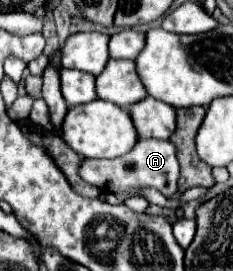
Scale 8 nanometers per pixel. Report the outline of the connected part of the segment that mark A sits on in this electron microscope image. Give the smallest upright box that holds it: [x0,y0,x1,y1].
[80,140,180,198]

